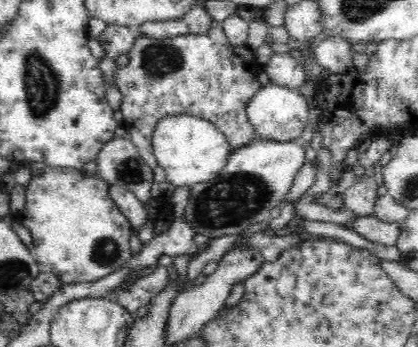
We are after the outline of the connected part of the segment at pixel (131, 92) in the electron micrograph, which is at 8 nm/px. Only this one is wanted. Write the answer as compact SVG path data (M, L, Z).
M212 21L205 34L182 35L170 39L151 39L139 36L129 51L131 62L117 72L117 88L123 95L121 112L127 128L127 138L133 141L141 158L150 166L158 165L152 149L152 134L158 120L167 115L191 115L208 120L227 138L233 150L251 144L257 138L255 127L248 121L247 106L251 98L259 92L262 84L258 77L263 66L258 63L254 51L248 46L235 46L229 42L221 22Z

